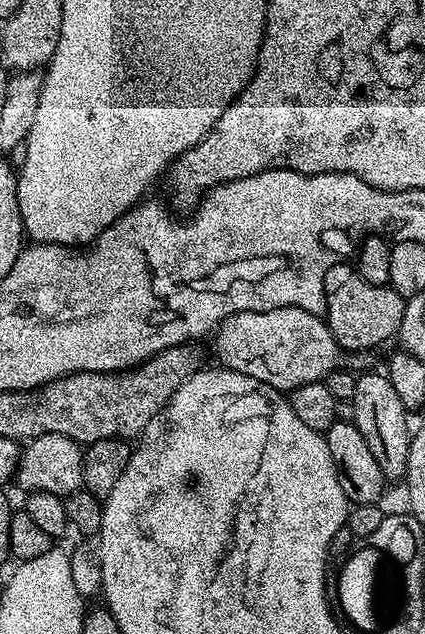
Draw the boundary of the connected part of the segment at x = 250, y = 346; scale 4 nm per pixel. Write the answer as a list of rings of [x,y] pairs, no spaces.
[[[298,307],[274,308],[271,311],[240,311],[223,320],[213,335],[214,346],[218,349],[218,358],[227,370],[235,370],[249,378],[255,378],[263,387],[289,392],[304,384],[320,382],[339,369],[338,362],[344,357],[344,351],[332,336],[329,326],[319,315]]]

